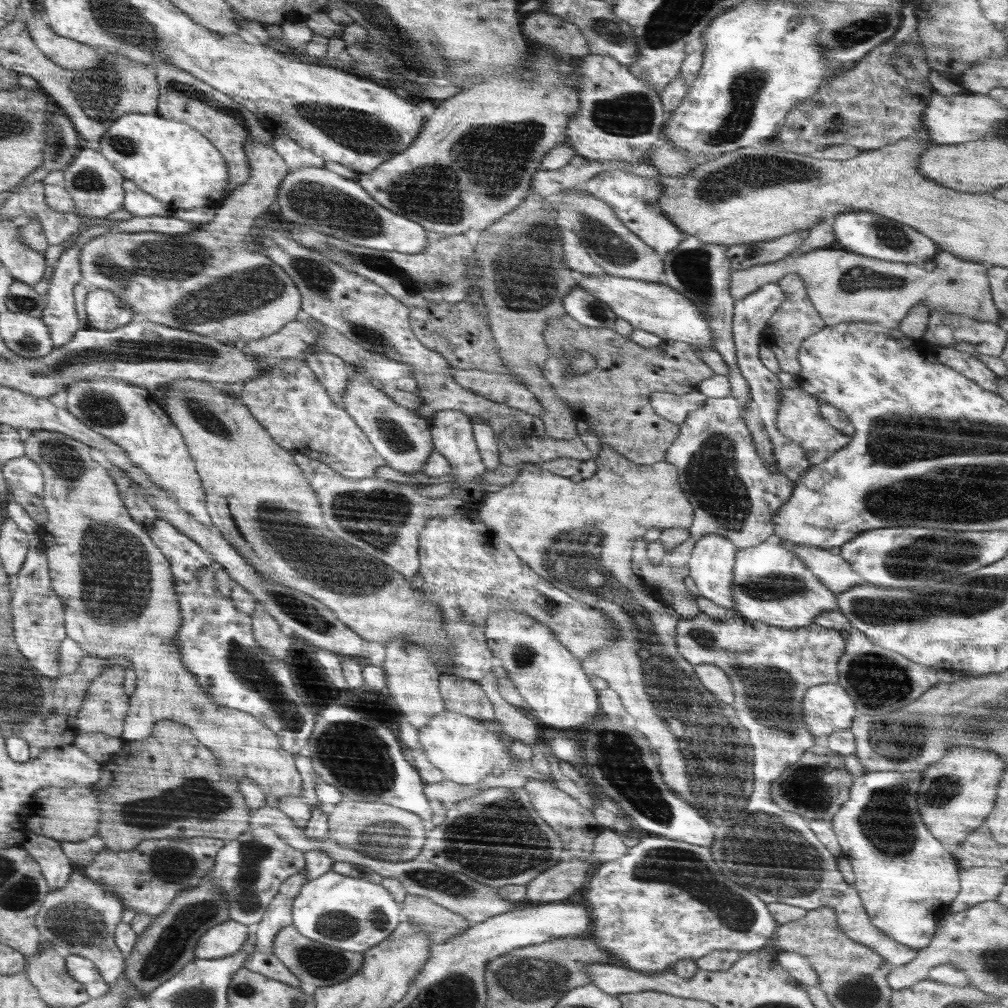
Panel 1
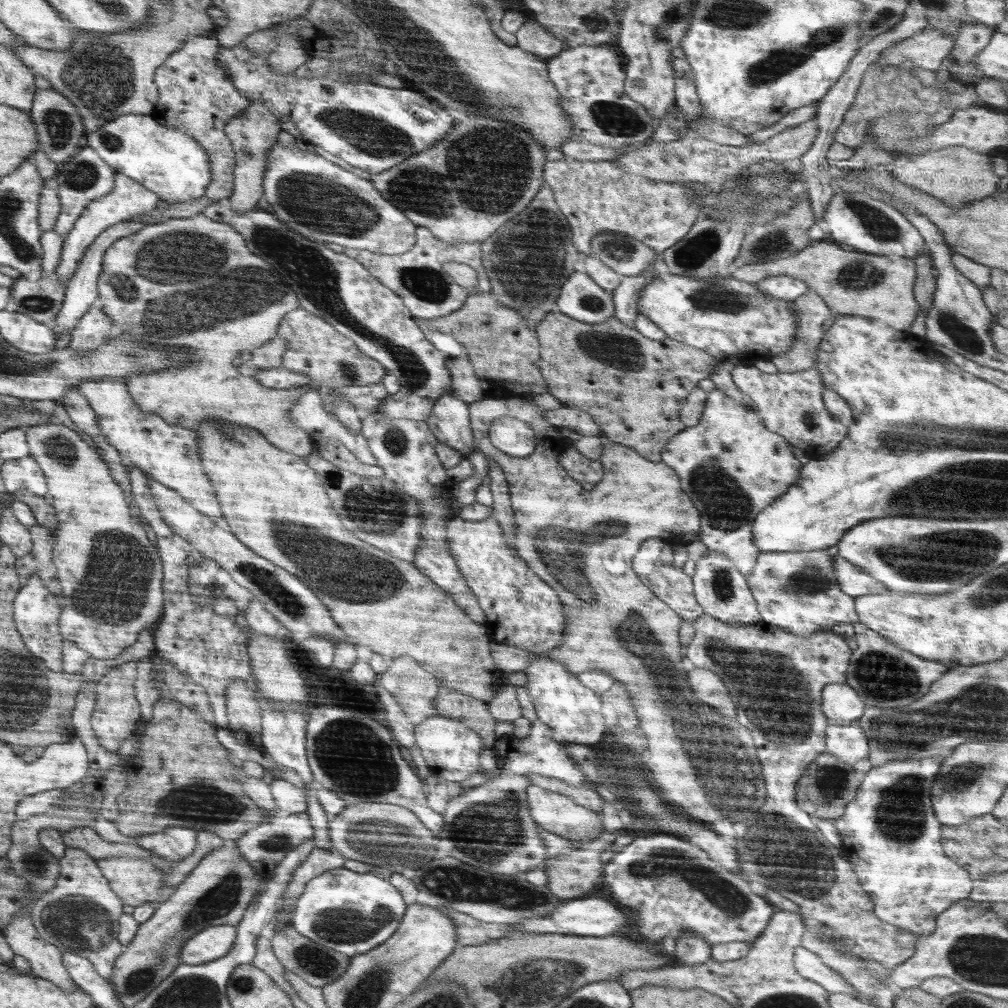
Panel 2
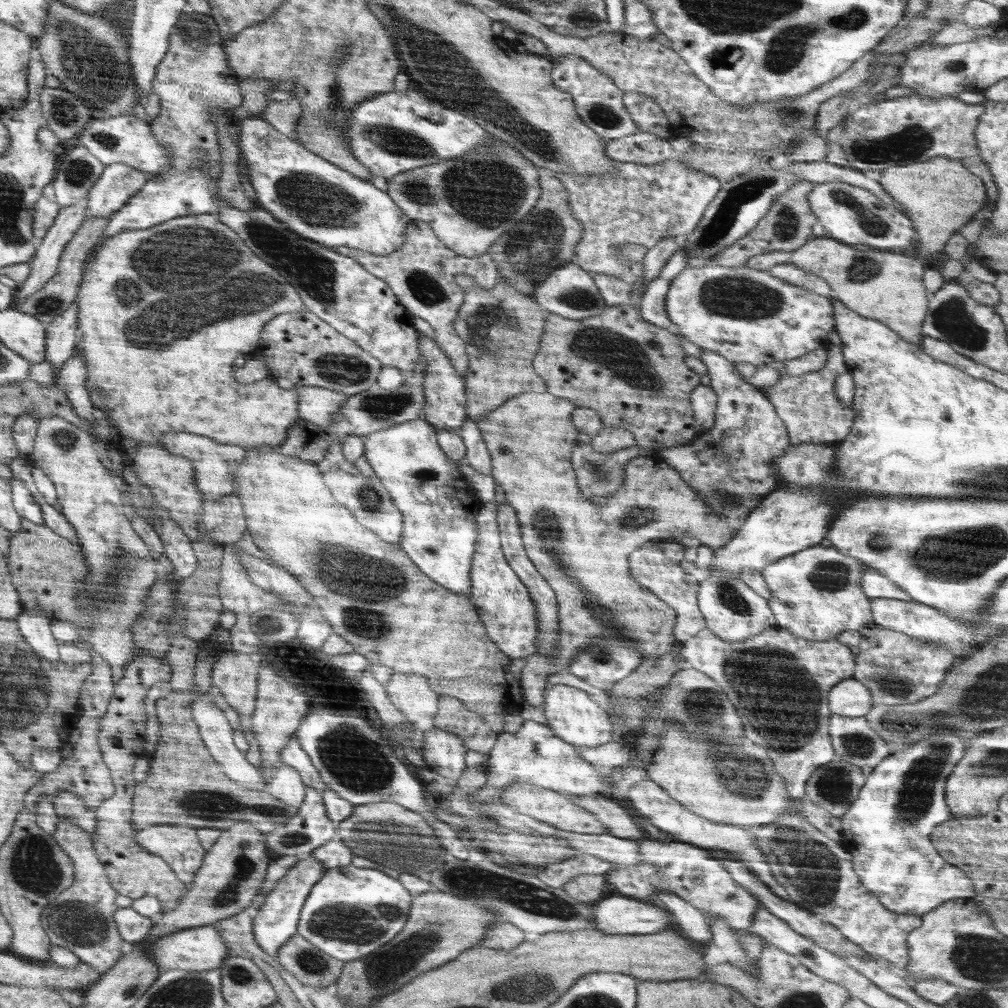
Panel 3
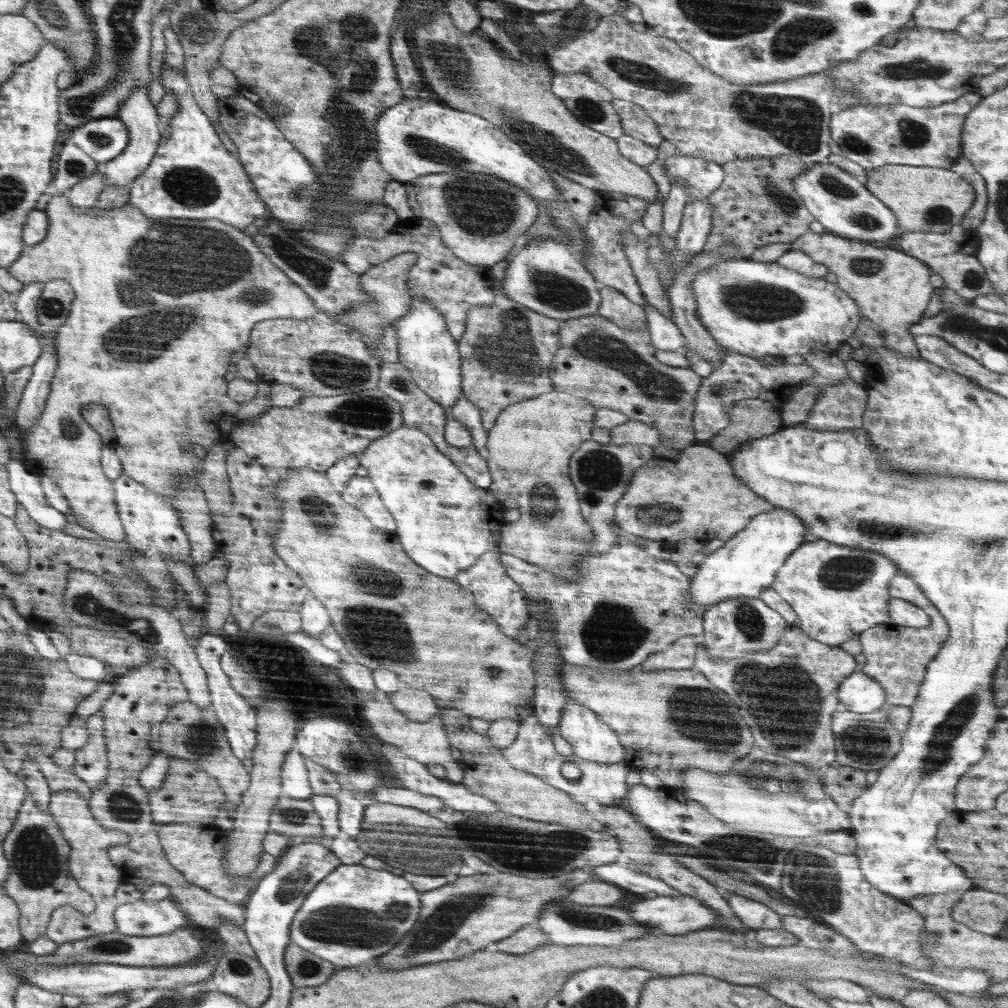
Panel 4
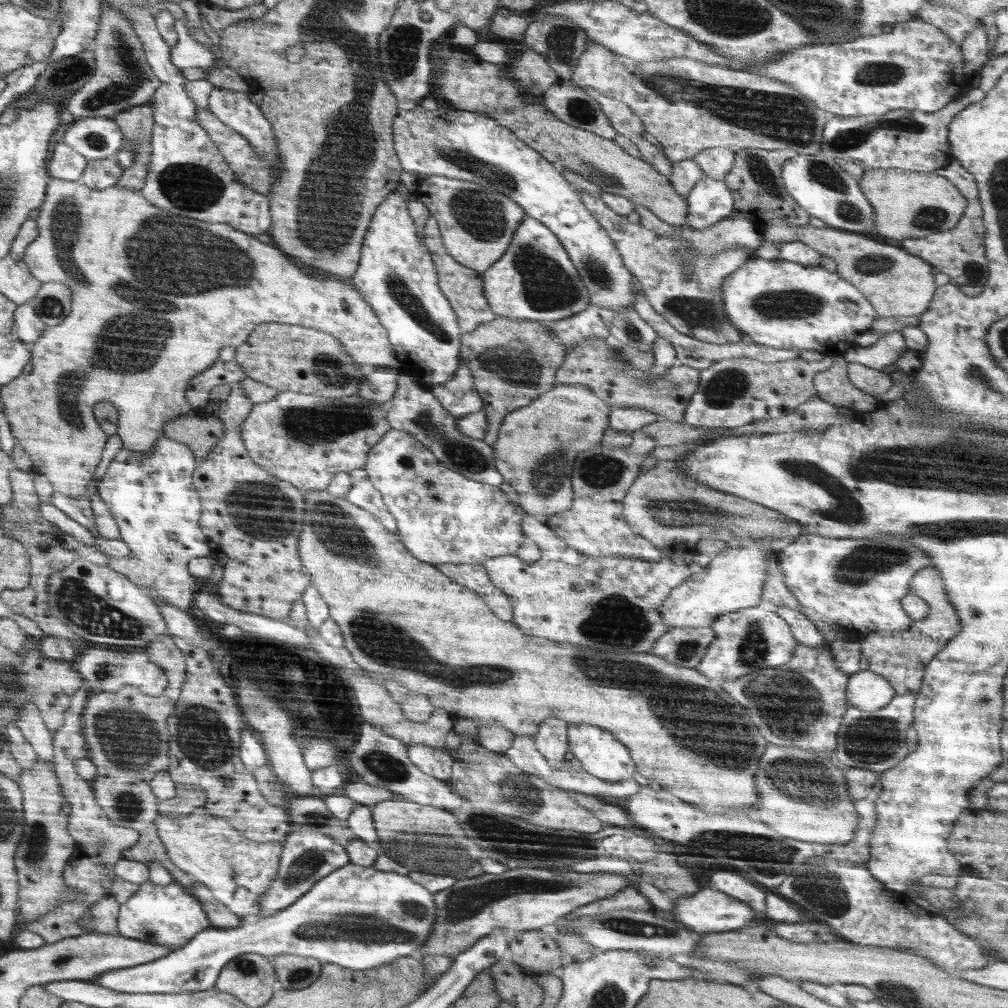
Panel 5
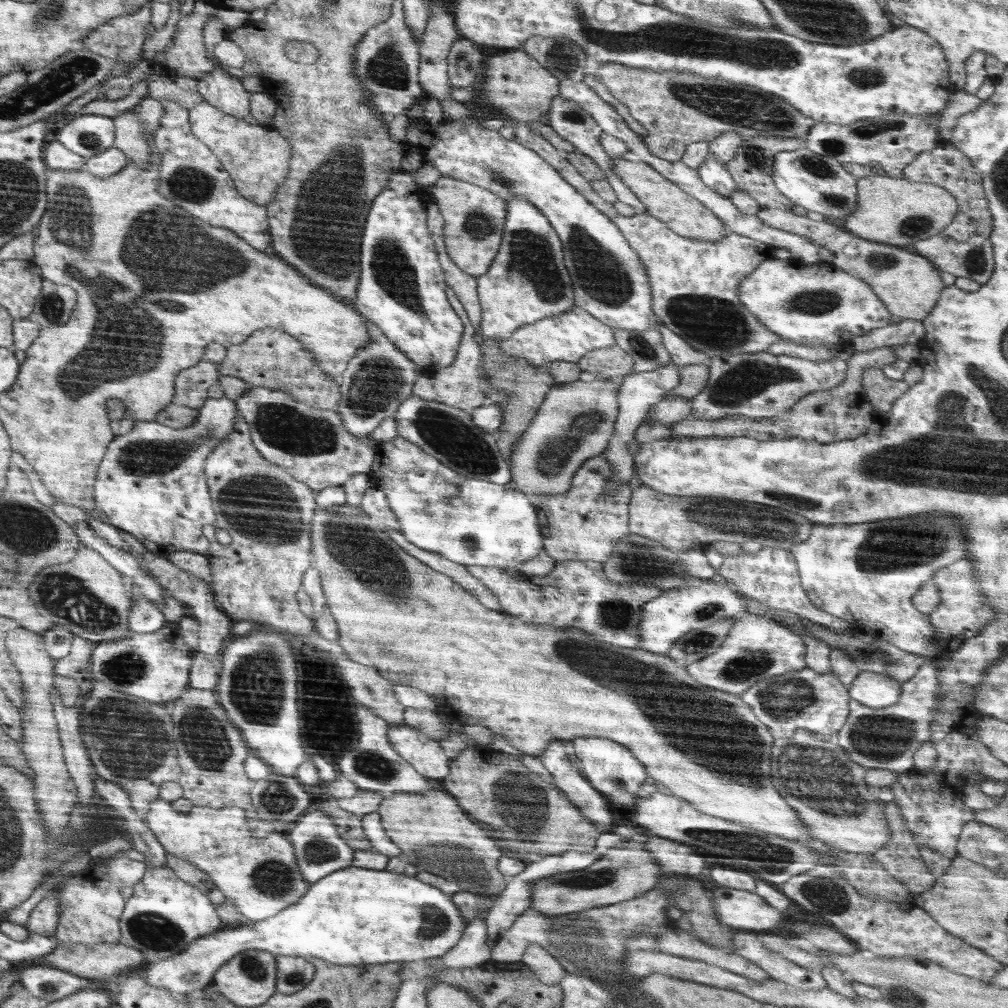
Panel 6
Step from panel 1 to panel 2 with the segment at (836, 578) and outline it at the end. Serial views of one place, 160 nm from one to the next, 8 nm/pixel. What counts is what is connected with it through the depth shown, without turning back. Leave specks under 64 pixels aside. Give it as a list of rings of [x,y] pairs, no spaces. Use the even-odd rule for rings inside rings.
[[[835,556],[833,563],[835,564],[835,577],[842,592],[858,597],[866,594],[884,594],[888,591],[879,580],[844,558]]]

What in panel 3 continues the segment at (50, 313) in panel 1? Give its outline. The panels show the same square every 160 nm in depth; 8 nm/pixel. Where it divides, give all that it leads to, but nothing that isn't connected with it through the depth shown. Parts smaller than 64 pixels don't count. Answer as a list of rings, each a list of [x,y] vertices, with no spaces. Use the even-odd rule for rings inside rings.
[[[114,163],[111,165],[105,165],[98,180],[92,185],[88,192],[88,204],[87,204],[87,216],[84,218],[84,222],[88,220],[106,220],[106,217],[116,214],[122,205],[129,202],[129,198],[134,196],[135,192],[138,192],[140,188],[144,186],[147,181],[147,174],[141,170],[129,167],[127,164]]]

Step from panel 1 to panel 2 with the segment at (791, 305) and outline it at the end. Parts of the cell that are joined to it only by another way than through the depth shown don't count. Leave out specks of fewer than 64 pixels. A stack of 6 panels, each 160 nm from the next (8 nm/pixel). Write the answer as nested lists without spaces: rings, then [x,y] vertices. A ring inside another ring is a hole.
[[[812,289],[791,303],[799,323],[795,343],[788,353],[771,361],[780,373],[797,373],[814,367],[814,357],[825,333],[822,326],[829,318],[834,318],[828,305]]]

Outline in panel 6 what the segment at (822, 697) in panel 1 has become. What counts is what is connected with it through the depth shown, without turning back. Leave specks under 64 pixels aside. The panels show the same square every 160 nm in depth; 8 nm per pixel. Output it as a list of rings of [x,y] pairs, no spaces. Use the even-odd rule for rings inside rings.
[[[861,672],[847,689],[851,700],[868,708],[885,708],[900,699],[901,684],[886,674]]]

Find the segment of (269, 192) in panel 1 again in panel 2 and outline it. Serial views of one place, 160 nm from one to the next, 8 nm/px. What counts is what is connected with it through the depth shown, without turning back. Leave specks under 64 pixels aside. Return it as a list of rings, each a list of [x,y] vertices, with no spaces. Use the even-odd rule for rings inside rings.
[[[249,100],[249,107],[228,120],[225,135],[230,139],[235,152],[235,167],[233,168],[233,193],[227,203],[236,212],[243,213],[259,208],[258,200],[263,197],[262,181],[267,167],[267,152],[276,144],[281,134],[281,122],[262,101]],[[200,211],[194,216],[186,217],[182,219],[166,220],[166,222],[158,222],[158,224],[152,224],[145,226],[142,231],[124,237],[124,239],[116,240],[113,243],[106,256],[103,258],[103,274],[99,275],[98,292],[101,306],[101,310],[105,312],[105,315],[113,322],[114,328],[110,335],[125,335],[129,338],[137,338],[137,340],[147,340],[155,346],[159,346],[161,350],[178,350],[182,348],[184,352],[190,352],[192,354],[192,364],[184,366],[184,368],[170,368],[170,370],[164,370],[164,372],[140,373],[133,377],[122,378],[124,384],[127,384],[127,391],[131,393],[132,400],[135,400],[137,406],[142,412],[153,412],[158,416],[163,417],[168,424],[180,425],[184,428],[197,430],[199,424],[203,420],[219,420],[219,422],[227,422],[228,424],[239,424],[240,426],[249,426],[255,428],[258,432],[261,432],[272,444],[276,445],[276,448],[283,449],[286,452],[295,454],[296,456],[306,457],[313,451],[314,444],[309,439],[309,433],[304,432],[296,423],[293,423],[289,410],[291,406],[297,402],[297,398],[301,394],[305,394],[311,390],[311,388],[321,389],[321,383],[314,382],[303,387],[296,387],[293,389],[271,389],[260,381],[257,381],[254,377],[244,376],[238,369],[232,368],[232,360],[240,354],[240,350],[252,350],[252,348],[262,347],[269,340],[276,338],[278,335],[279,324],[286,318],[290,311],[295,311],[299,307],[299,297],[286,286],[283,278],[279,272],[268,261],[264,261],[256,253],[252,253],[247,248],[247,242],[244,241],[242,234],[238,233],[236,229],[232,228],[232,225],[225,223],[218,223],[211,220],[207,216],[204,216]]]

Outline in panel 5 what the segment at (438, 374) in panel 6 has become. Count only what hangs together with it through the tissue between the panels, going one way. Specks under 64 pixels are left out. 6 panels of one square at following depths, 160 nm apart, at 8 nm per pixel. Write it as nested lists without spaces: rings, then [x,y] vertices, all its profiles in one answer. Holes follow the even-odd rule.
[[[459,364],[459,370],[453,374],[452,380],[434,385],[429,391],[457,418],[478,412],[483,407],[472,371],[466,368],[466,364]]]

